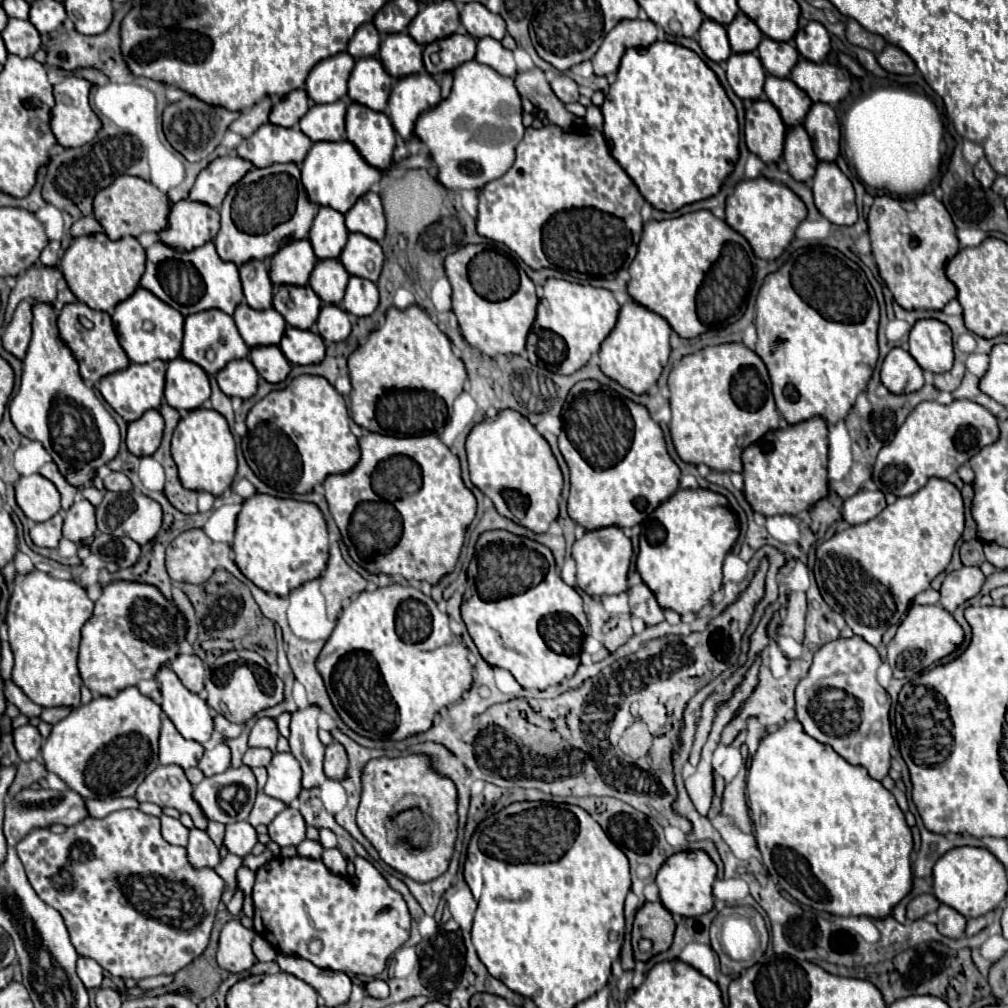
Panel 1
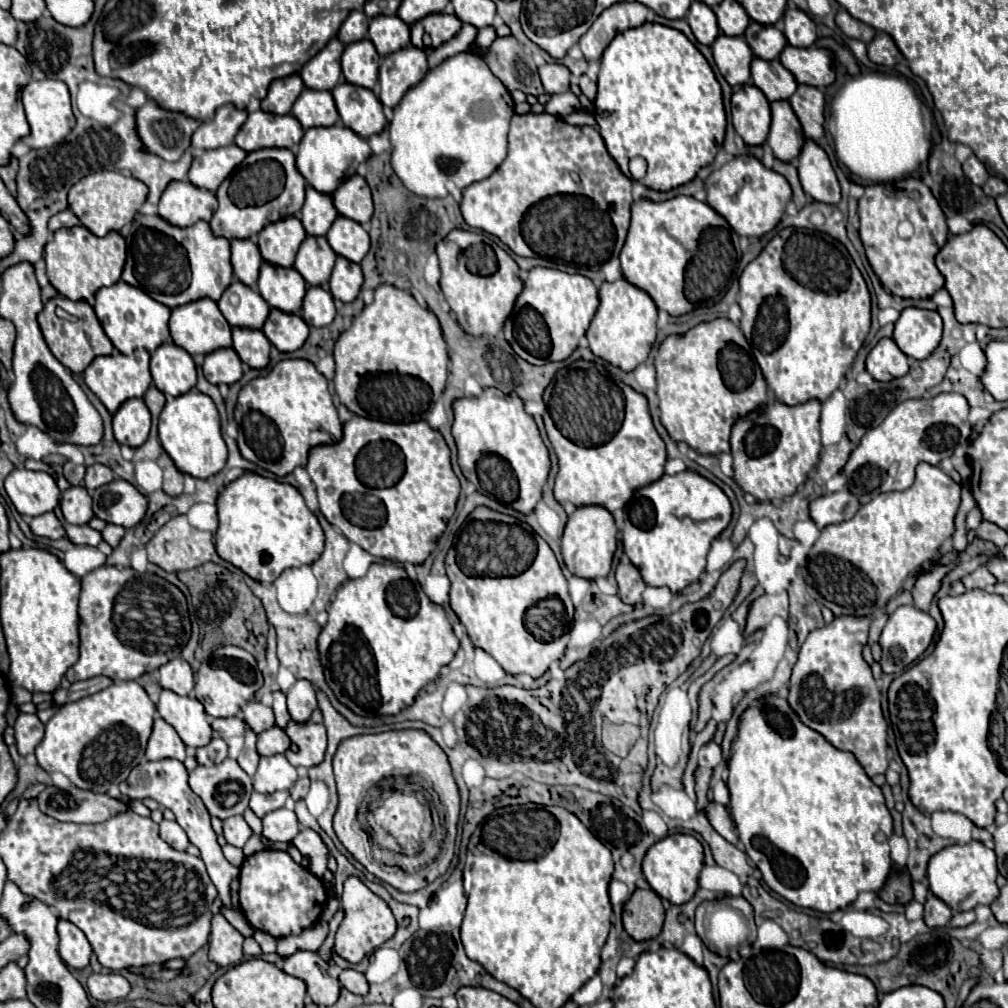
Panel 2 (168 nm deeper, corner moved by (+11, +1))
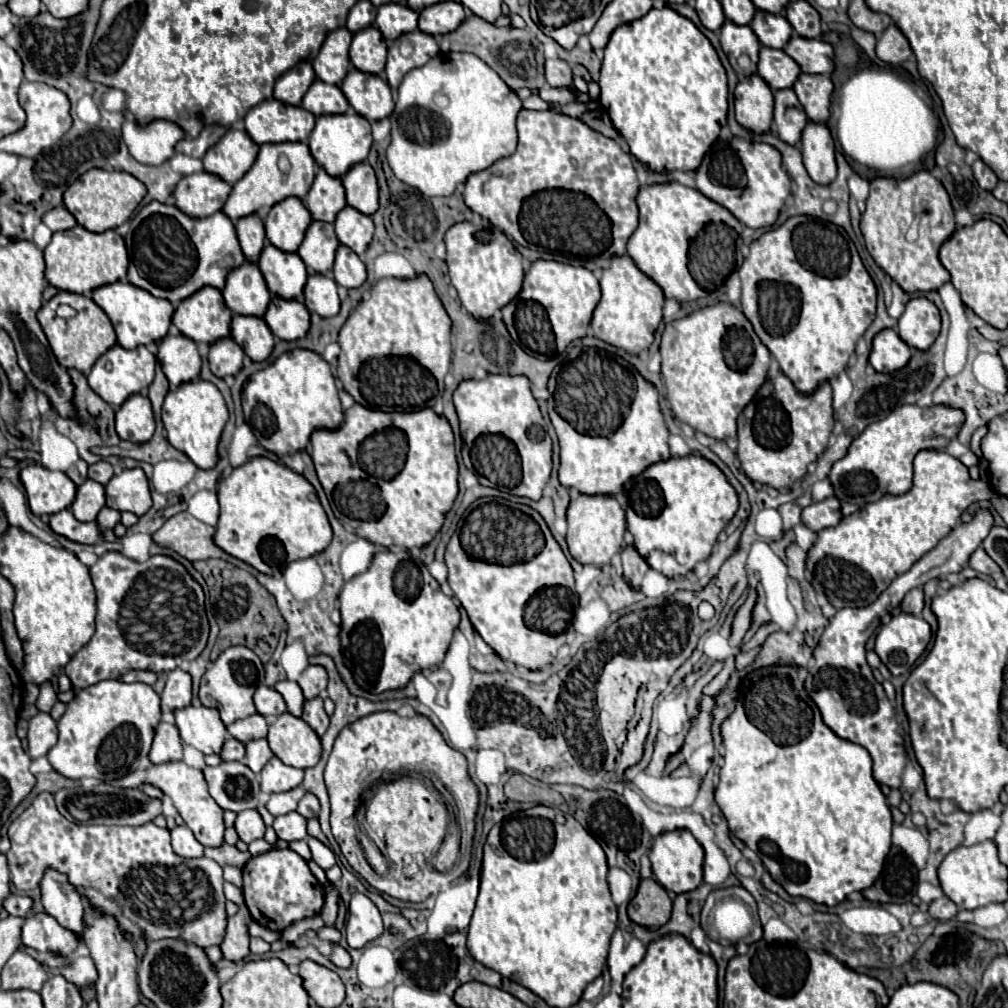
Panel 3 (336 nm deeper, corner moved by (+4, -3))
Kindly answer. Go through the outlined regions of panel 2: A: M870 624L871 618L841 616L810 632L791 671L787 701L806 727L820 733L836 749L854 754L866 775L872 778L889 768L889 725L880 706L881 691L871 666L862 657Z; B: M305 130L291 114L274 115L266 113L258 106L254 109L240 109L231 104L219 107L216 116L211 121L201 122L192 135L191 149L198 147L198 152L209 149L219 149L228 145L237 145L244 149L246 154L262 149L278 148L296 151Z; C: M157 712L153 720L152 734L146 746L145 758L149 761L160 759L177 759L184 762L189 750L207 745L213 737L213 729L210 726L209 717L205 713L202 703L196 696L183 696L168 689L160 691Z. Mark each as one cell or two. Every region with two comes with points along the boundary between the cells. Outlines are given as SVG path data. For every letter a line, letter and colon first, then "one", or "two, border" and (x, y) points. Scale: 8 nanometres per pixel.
A: one
B: two, border (250, 109), (244, 122), (236, 132), (233, 140), (234, 143)
C: two, border (156, 713), (173, 728), (183, 744), (189, 749)

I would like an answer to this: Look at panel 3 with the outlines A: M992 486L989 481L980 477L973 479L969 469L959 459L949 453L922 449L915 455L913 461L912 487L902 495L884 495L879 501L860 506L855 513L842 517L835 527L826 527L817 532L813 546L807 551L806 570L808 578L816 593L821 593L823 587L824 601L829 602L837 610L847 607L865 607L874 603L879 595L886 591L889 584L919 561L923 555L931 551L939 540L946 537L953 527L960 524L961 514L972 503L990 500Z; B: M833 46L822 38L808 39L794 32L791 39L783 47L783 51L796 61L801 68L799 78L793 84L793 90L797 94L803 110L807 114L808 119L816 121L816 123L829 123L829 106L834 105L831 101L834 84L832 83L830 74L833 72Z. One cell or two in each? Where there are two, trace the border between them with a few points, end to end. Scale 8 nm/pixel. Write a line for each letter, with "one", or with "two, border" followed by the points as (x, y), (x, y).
A: one
B: two, border (801, 72), (815, 73), (829, 75)

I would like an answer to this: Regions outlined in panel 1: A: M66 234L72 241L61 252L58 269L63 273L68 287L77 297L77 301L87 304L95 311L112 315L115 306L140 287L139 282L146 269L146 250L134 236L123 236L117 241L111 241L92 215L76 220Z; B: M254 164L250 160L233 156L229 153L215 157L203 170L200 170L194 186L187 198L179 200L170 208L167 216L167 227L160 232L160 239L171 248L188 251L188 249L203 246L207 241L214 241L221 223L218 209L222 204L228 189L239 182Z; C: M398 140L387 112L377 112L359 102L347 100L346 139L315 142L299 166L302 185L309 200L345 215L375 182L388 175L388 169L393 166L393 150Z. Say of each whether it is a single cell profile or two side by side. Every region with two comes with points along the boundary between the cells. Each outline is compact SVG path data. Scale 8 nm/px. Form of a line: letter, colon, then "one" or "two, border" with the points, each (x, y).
A: two, border (103, 233), (89, 233), (72, 238)
B: two, border (187, 197), (202, 201), (217, 209)
C: two, border (346, 139), (370, 165), (387, 170)

